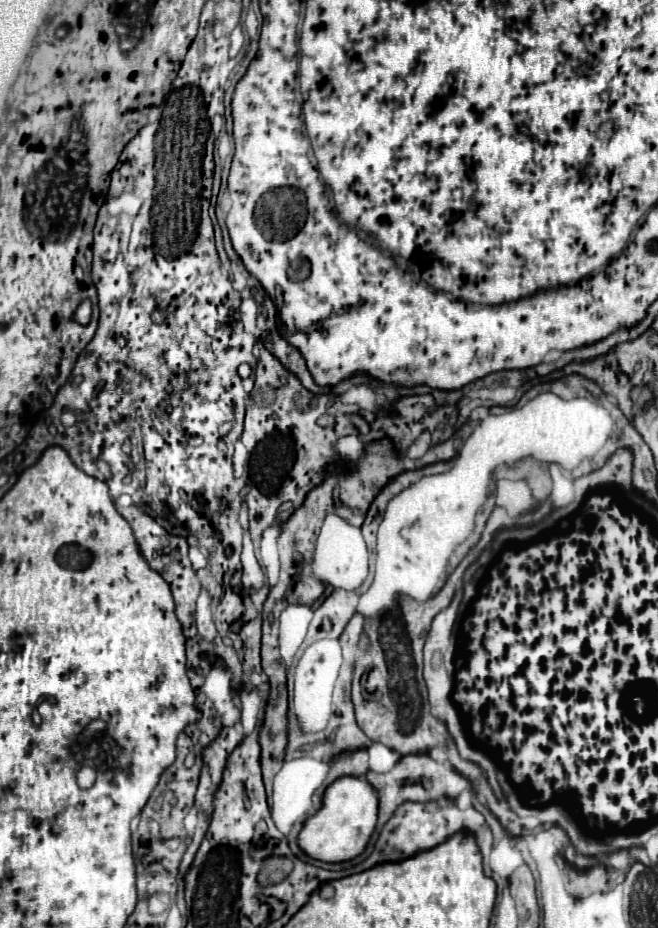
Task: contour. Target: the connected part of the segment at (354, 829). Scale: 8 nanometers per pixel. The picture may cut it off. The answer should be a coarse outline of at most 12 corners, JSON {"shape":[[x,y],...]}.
{"shape":[[338,777],[298,845],[318,861],[354,859],[374,833],[378,793]]}

